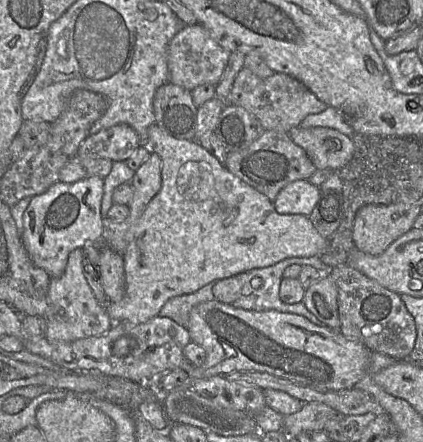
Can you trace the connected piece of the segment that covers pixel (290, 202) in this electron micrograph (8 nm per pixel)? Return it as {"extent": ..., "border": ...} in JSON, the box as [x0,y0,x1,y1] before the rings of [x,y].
{"extent":[273,180,321,216],"border":[[[296,180],[280,190],[273,202],[280,214],[309,216],[321,198],[321,189],[309,180]]]}

